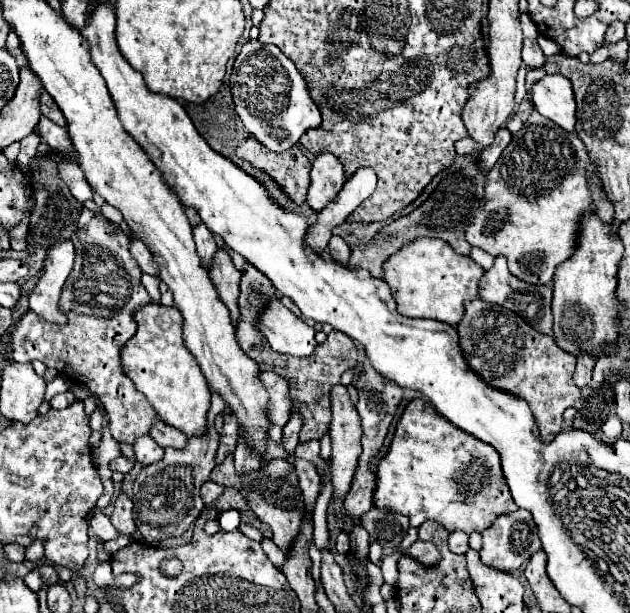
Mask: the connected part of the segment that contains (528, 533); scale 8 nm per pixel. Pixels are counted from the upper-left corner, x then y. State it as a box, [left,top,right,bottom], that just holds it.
[479,509,541,571]

